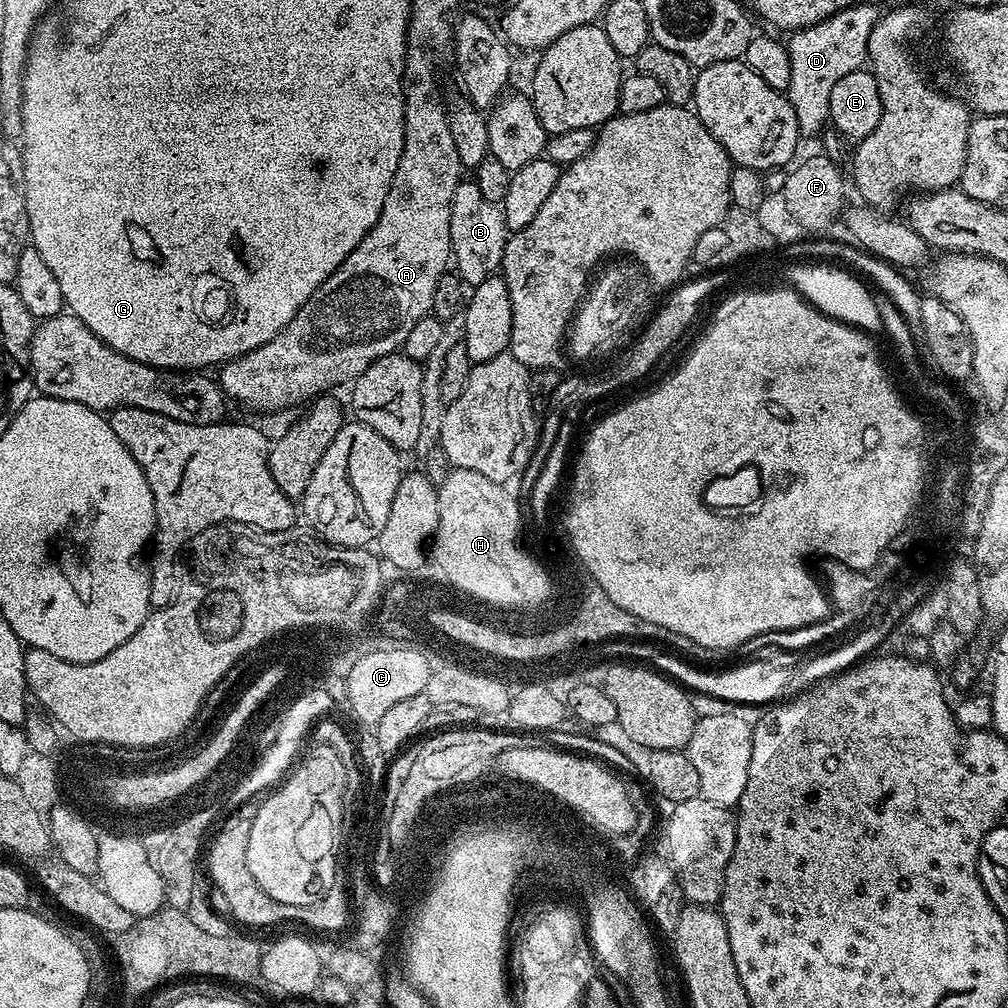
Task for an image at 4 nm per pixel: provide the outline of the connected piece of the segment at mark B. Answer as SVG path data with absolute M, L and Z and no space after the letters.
M461 179L450 202L450 242L454 268L456 264L455 275L468 286L481 284L486 282L486 278L497 275L504 262L509 235L503 207L494 202L486 202L475 179Z

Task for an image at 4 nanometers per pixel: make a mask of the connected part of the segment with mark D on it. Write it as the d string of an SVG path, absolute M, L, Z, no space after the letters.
M858 2L814 26L795 29L789 35L792 37L787 37L790 86L786 95L800 123L801 133L819 133L819 128L829 123L830 90L834 90L838 78L846 78L846 74L865 67L870 30L874 30L881 15L881 9L876 9L874 5Z

